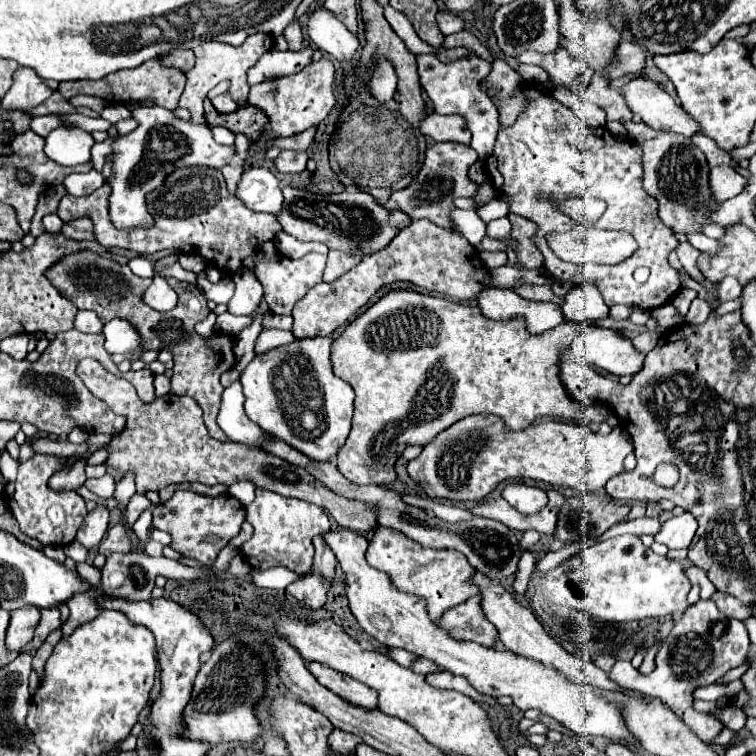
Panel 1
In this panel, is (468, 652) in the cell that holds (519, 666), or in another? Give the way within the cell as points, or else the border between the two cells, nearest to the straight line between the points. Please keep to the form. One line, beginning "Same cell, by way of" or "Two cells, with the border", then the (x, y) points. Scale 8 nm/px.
Same cell, by way of (494, 666)

